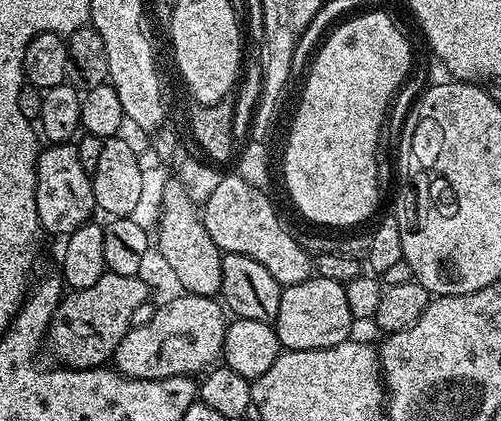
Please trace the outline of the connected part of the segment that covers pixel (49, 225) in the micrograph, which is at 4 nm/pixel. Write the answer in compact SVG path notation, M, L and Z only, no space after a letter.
M56 142L40 149L37 160L37 216L40 227L51 234L66 236L77 228L92 221L96 213L95 197L91 187L91 176L81 168L81 156L78 145L71 142Z

